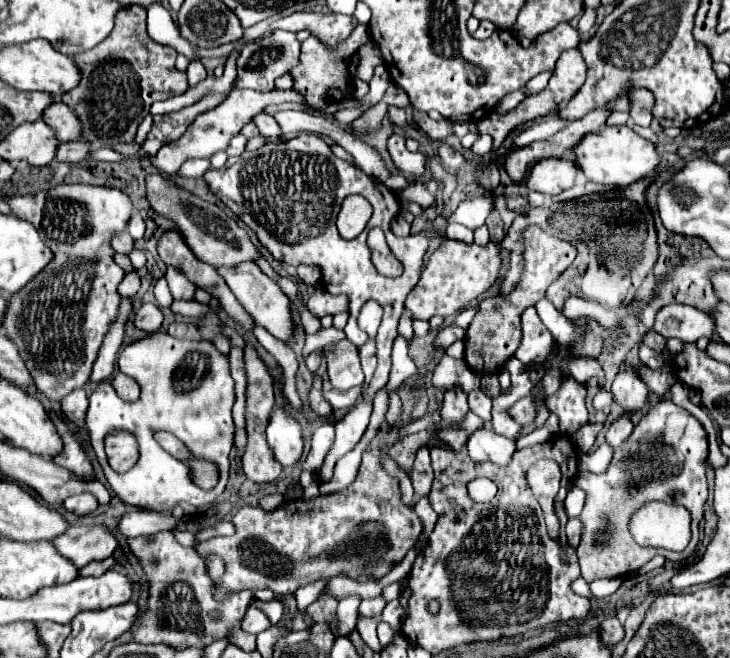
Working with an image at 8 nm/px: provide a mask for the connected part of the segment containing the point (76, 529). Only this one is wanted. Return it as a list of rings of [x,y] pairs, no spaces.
[[[69,526],[51,544],[63,558],[75,562],[79,568],[93,560],[109,558],[117,548],[117,540],[103,526]]]

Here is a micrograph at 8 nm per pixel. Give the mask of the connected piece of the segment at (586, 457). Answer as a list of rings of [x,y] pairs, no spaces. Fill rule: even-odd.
[[[603,444],[599,446],[595,452],[592,453],[579,453],[578,468],[580,471],[588,470],[595,472],[595,474],[603,474],[607,470],[607,466],[611,464],[613,458],[613,450]]]

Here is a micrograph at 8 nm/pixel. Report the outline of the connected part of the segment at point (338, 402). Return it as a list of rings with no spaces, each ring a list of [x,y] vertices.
[[[355,386],[351,390],[347,390],[347,392],[331,390],[331,392],[325,392],[325,396],[331,398],[331,404],[337,406],[337,408],[351,408],[353,404],[357,404],[361,390],[363,390],[363,386]]]

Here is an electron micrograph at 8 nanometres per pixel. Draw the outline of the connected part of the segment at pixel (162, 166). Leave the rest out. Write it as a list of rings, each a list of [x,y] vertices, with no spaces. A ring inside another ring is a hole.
[[[273,88],[271,92],[255,92],[255,90],[233,90],[227,100],[223,104],[219,104],[217,108],[213,110],[207,110],[203,114],[199,114],[195,118],[195,122],[187,128],[187,132],[175,140],[175,142],[169,142],[167,146],[163,146],[155,158],[151,158],[153,166],[157,166],[161,172],[165,174],[175,174],[179,172],[179,168],[185,164],[185,160],[191,160],[191,158],[211,158],[215,152],[219,150],[227,150],[229,146],[229,140],[239,134],[239,130],[253,120],[255,114],[259,114],[261,110],[265,110],[267,106],[273,106],[273,104],[283,104],[283,102],[295,102],[295,104],[303,104],[303,106],[309,106],[303,98],[303,94],[299,94],[299,90],[295,88],[289,88],[289,90],[277,90]]]

